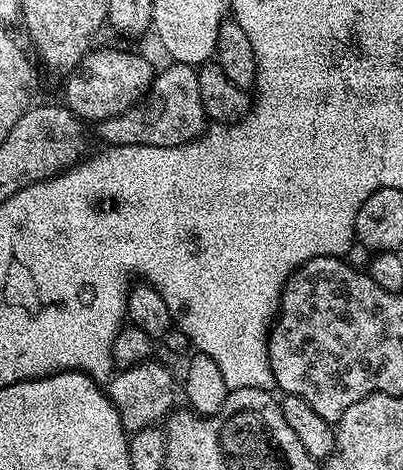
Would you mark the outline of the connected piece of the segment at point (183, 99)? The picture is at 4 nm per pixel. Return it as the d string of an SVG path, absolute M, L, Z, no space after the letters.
M172 62L169 66L160 70L152 81L151 87L142 100L130 107L125 113L121 113L112 119L104 119L98 124L99 135L104 139L104 144L112 147L124 147L125 145L153 145L154 147L176 147L185 145L203 134L209 126L209 120L203 102L201 101L201 85L199 84L199 72L194 66Z

